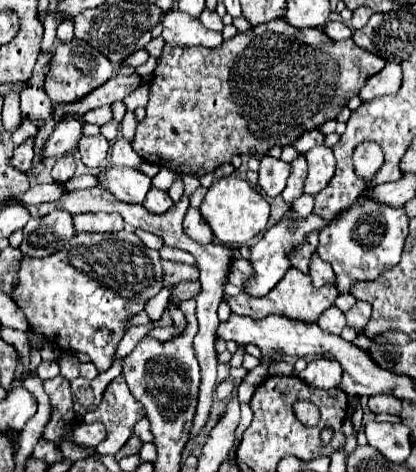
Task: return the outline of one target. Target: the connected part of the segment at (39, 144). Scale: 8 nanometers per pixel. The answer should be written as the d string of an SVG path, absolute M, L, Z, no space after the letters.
M52 52L40 54L34 74L28 82L28 88L24 88L20 92L20 102L22 102L22 116L28 116L32 122L38 122L38 134L34 136L36 142L36 158L32 162L32 174L40 174L44 170L44 144L48 140L48 136L52 134L54 126L56 126L56 118L54 118L54 104L50 102L50 98L46 98L46 92L42 92L42 82L44 82L44 74L42 68L44 64L52 58Z

